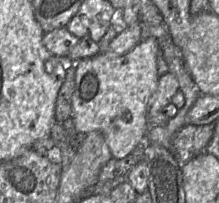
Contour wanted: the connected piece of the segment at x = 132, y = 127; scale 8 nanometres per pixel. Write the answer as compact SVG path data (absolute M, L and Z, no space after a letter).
M155 37L141 39L130 51L116 54L102 51L75 62L75 88L71 119L78 134L98 131L103 134L112 156L127 157L140 143L145 143L149 129L146 106L158 86L157 57L160 52Z

